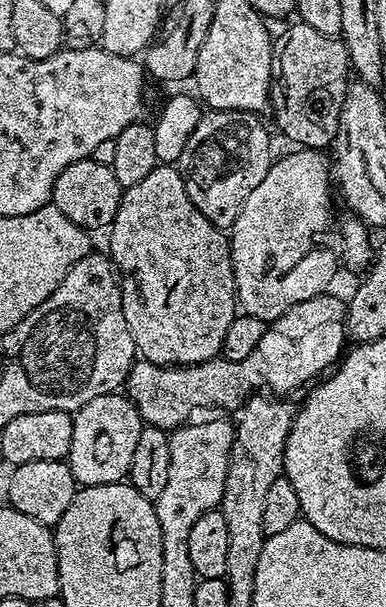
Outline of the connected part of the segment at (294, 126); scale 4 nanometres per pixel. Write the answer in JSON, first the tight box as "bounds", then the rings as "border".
{"bounds":[270,20,350,150],"border":[[[297,20],[281,37],[272,43],[272,100],[270,113],[276,116],[276,125],[293,141],[293,146],[305,149],[327,150],[338,131],[342,103],[350,82],[348,52],[340,37],[321,35],[306,22]]]}

